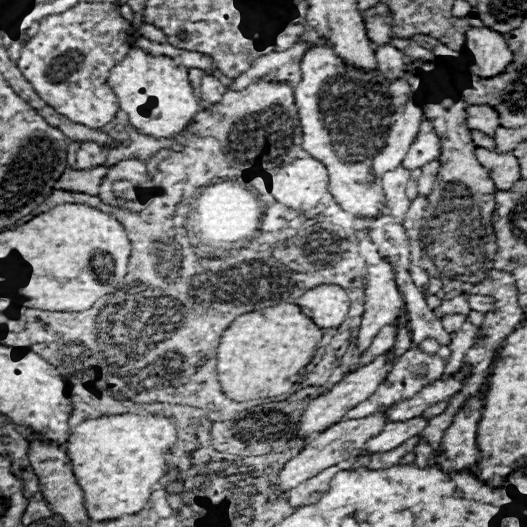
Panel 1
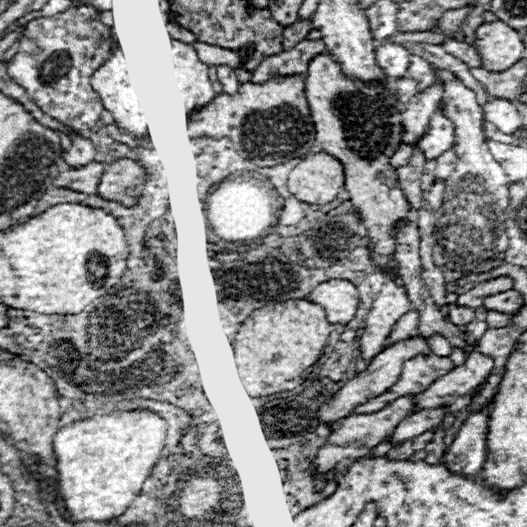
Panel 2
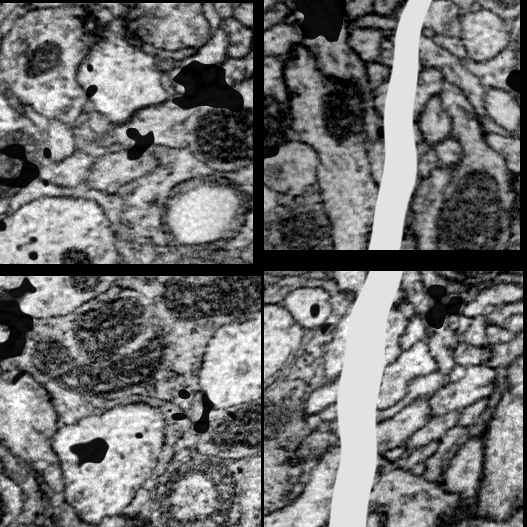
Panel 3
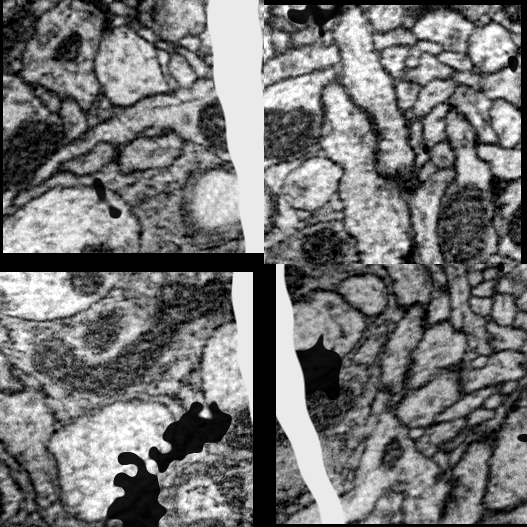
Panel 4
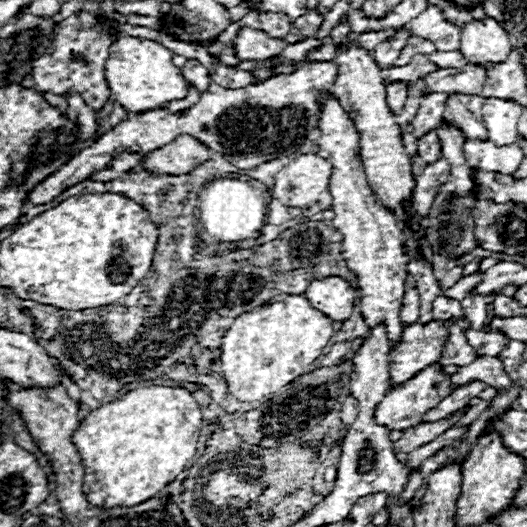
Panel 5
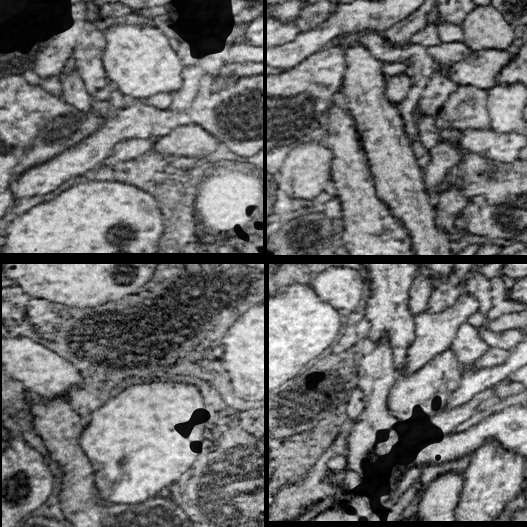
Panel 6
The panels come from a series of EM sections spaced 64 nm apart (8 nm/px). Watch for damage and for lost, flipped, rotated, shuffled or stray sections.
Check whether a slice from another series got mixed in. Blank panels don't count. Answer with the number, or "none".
none

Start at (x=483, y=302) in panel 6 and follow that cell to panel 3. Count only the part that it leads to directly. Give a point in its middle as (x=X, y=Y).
(x=476, y=336)

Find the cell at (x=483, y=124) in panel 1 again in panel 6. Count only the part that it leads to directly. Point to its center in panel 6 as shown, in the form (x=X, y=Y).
(x=505, y=103)

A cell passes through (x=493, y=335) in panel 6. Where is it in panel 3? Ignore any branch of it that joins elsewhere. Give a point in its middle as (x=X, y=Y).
(x=465, y=355)

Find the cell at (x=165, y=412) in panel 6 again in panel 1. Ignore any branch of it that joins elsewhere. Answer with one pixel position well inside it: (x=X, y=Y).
(x=117, y=459)

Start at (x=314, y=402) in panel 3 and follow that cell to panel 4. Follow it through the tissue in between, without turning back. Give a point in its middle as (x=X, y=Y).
(x=440, y=346)

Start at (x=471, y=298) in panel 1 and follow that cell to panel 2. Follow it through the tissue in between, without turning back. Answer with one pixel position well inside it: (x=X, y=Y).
(x=509, y=303)

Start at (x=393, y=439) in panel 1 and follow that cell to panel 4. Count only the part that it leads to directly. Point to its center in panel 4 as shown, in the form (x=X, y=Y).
(x=464, y=407)

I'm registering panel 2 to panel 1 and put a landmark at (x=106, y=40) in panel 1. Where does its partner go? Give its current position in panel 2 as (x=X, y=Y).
(x=89, y=45)

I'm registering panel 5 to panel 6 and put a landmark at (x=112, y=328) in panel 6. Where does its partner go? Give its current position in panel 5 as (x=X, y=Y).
(x=110, y=328)

